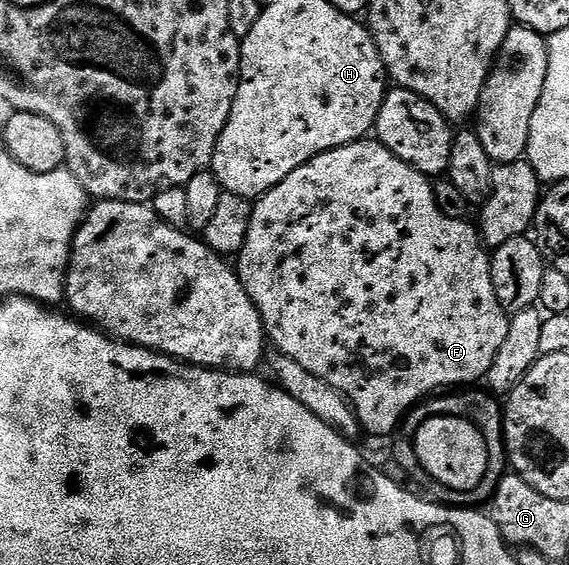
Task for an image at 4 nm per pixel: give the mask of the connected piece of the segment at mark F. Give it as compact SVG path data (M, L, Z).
M364 138L356 144L334 148L305 162L305 166L293 170L289 178L273 186L273 190L258 197L251 209L249 234L245 238L245 246L237 254L238 260L239 280L261 314L266 339L275 343L272 345L278 352L293 358L293 362L305 366L309 374L317 374L321 382L340 392L354 408L362 431L367 434L391 436L399 419L432 394L471 386L474 380L482 381L489 366L493 366L493 358L497 358L497 350L501 350L501 342L505 342L505 334L509 334L511 316L501 302L497 302L491 277L491 258L478 227L467 220L445 218L445 214L437 210L432 181L413 170L413 166L401 162L401 158L385 150L385 146L374 138Z

